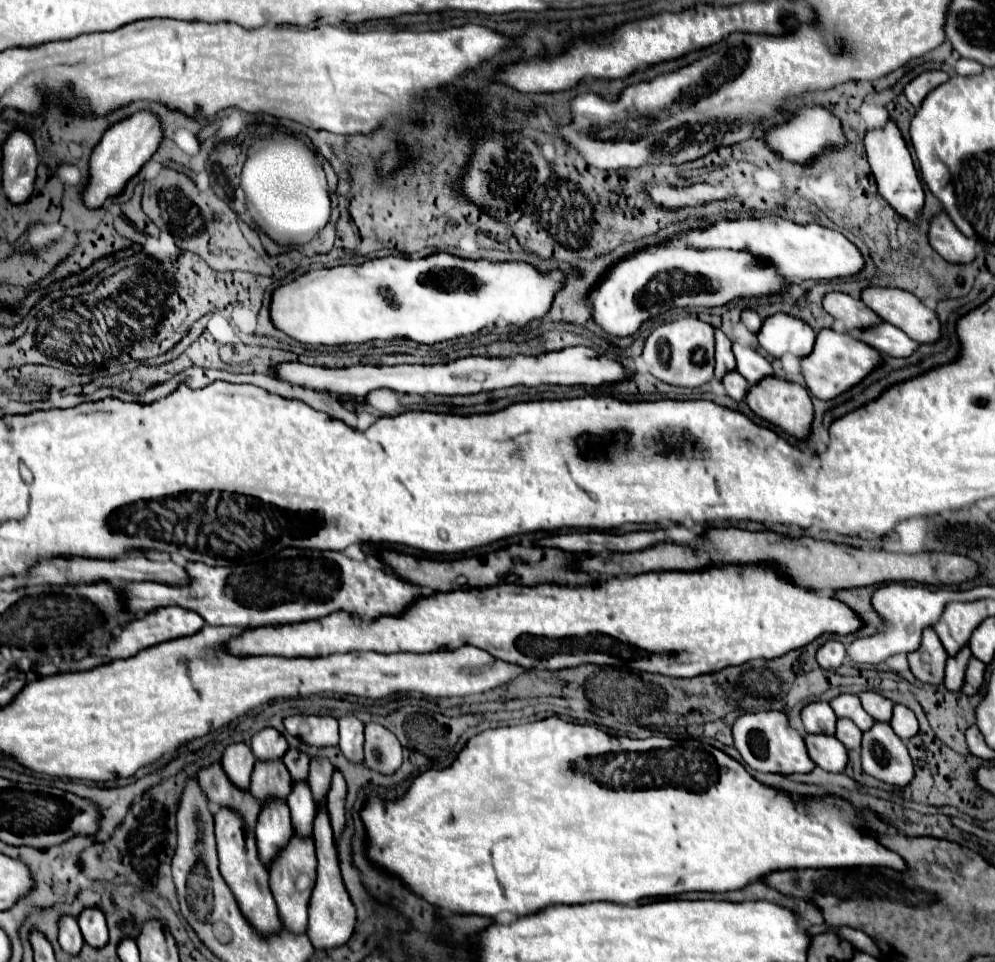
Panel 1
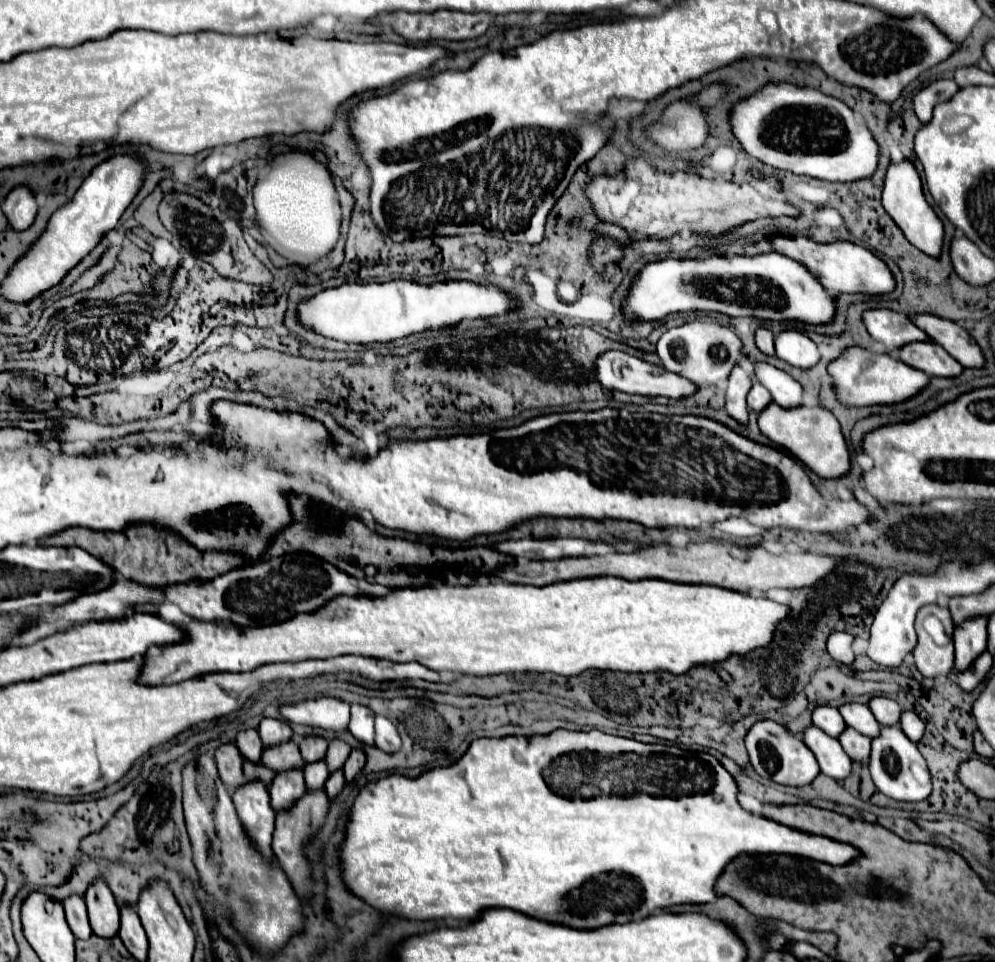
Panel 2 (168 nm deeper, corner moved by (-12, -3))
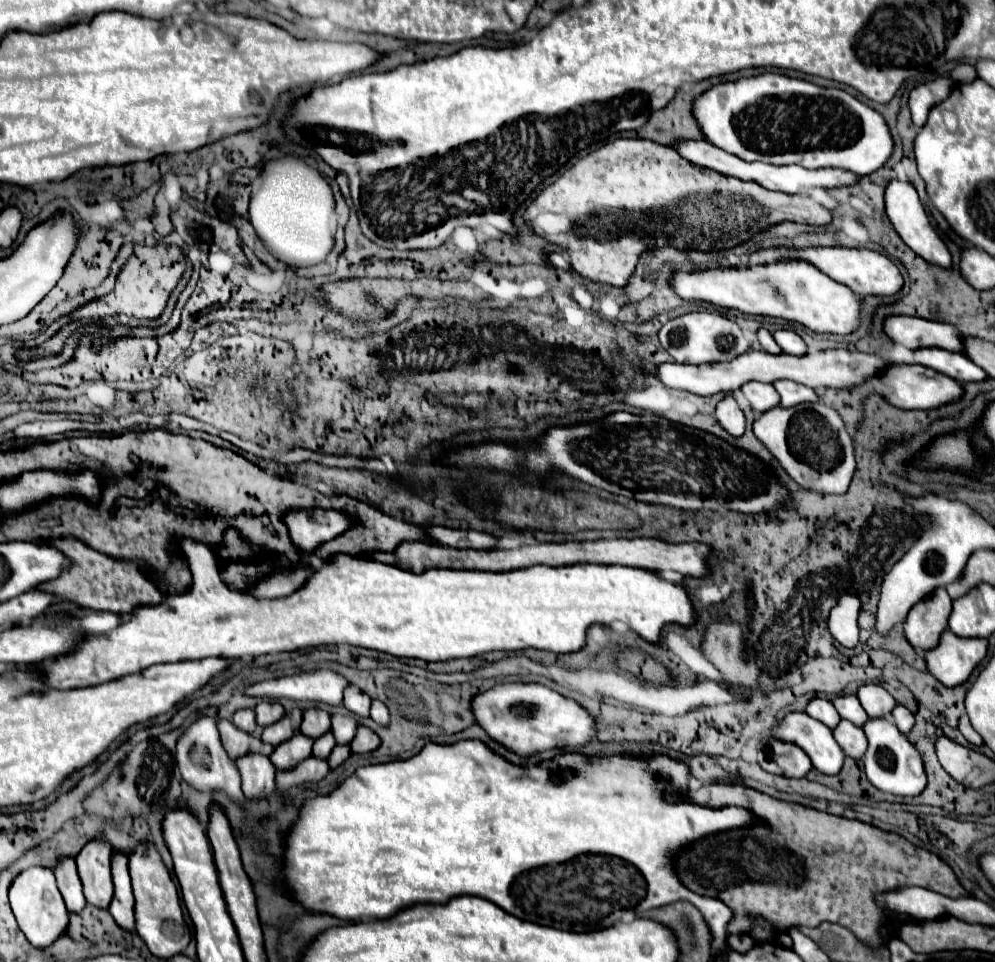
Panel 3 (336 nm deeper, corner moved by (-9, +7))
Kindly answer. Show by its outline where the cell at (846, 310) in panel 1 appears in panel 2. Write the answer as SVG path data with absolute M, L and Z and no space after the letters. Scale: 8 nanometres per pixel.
M868 310L864 312L864 324L870 336L884 346L890 354L912 342L928 342L928 334L920 330L906 314L892 310Z

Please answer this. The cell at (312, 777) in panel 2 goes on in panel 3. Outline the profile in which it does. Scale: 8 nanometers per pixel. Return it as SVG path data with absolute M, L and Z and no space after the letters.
M327 732L327 734L323 734L319 740L315 740L315 744L313 744L313 756L327 758L327 756L329 756L329 752L333 750L333 746L335 746L333 734L331 734L331 732Z

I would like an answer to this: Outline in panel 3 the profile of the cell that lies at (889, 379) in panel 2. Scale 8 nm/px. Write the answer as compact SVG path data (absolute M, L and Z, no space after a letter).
M893 364L893 368L889 368L889 372L885 372L885 376L877 378L877 382L881 382L883 386L887 386L891 390L891 394L885 394L885 400L897 408L937 408L941 404L953 402L961 396L961 384L941 372L935 372L931 368L919 366L919 364Z

